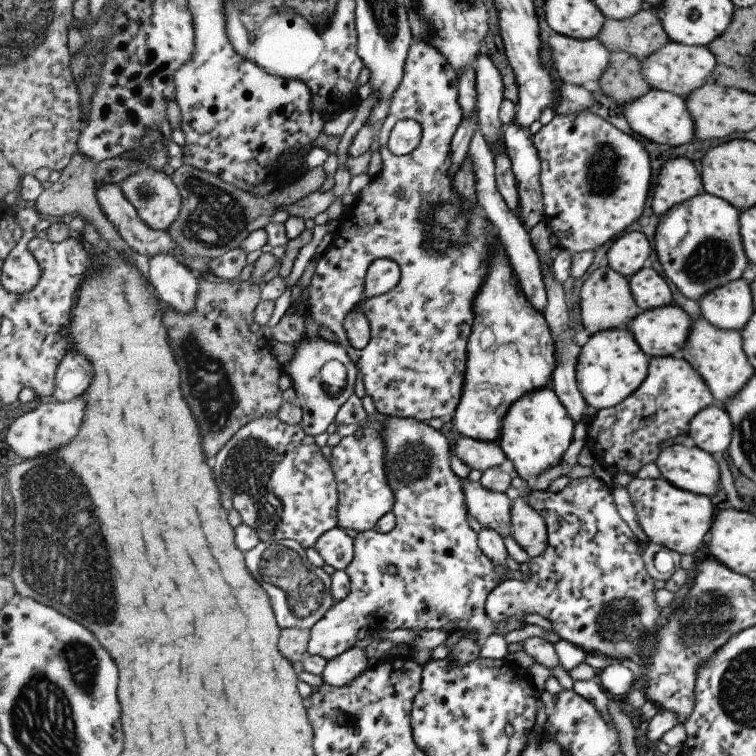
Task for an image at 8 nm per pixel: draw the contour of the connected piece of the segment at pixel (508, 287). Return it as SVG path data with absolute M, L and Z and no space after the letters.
M500 238L496 256L491 260L491 270L487 281L476 296L477 314L472 336L468 344L468 372L465 377L464 396L456 410L453 424L462 436L484 441L500 442L503 434L504 418L508 410L521 397L536 392L537 389L553 386L553 375L558 366L555 358L556 338L545 315L538 311L526 297L516 277L512 260L503 248Z

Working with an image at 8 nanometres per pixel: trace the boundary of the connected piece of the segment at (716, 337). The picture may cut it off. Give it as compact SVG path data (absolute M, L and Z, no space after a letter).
M698 318L693 324L691 334L680 350L682 356L702 376L712 391L712 397L717 398L720 406L725 399L738 393L738 390L755 372L749 364L742 347L742 340L738 331L720 329L703 318Z

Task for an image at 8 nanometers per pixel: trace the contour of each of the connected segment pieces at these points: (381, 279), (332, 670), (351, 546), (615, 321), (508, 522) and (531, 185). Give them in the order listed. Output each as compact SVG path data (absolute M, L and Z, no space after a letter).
M395 261L377 262L365 276L365 300L387 294L401 280L402 270Z
M359 644L342 655L332 658L321 677L324 683L335 686L346 685L369 667L369 658L363 650L363 644Z
M339 526L328 530L314 547L326 560L326 564L335 567L337 571L347 570L356 556L355 538L351 538Z
M609 265L597 269L587 277L580 292L580 309L583 328L592 335L599 331L627 328L644 311L633 296L630 279Z
M464 479L467 506L470 514L485 529L512 536L513 500L507 494L488 491L480 482L472 483Z
M515 122L505 128L504 144L506 151L512 160L512 167L516 176L519 189L520 216L524 227L529 231L533 230L541 221L545 221L546 206L543 200L543 191L540 183L542 175L542 164L537 147L534 143L534 135L529 135L527 130L521 128Z

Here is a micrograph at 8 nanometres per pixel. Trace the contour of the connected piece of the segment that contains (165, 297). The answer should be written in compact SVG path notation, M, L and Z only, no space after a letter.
M159 253L145 261L145 268L163 302L182 313L194 309L200 279L181 259L171 253Z

